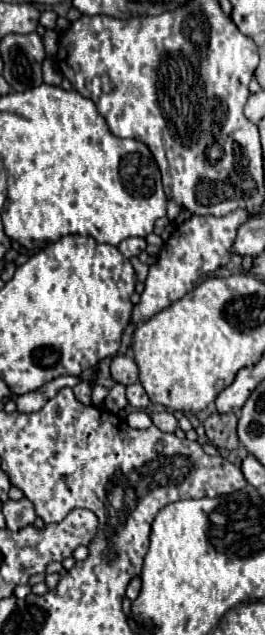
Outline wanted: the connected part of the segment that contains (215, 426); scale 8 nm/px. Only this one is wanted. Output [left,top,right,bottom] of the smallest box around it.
[205,413,239,451]

